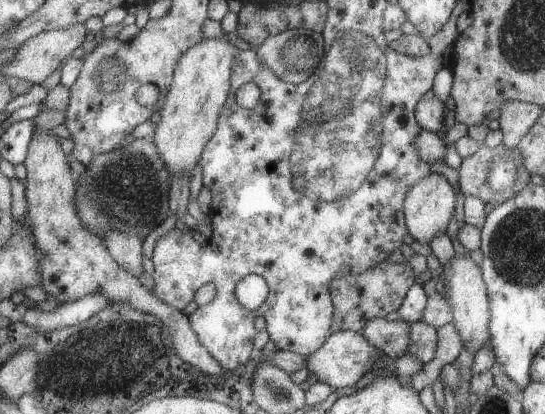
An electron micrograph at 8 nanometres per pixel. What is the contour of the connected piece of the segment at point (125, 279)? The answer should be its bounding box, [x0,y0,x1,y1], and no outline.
[24,128,223,376]

